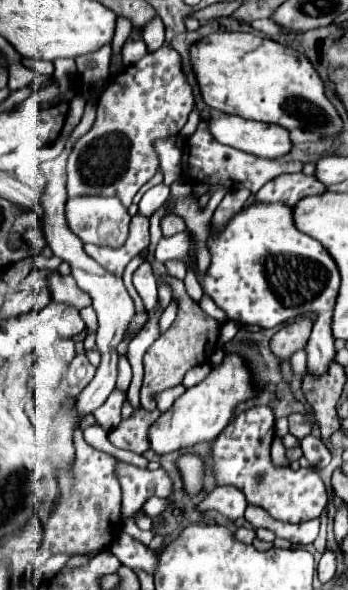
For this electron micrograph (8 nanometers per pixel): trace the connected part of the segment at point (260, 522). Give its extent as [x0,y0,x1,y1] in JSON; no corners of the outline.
[246,504,282,538]

